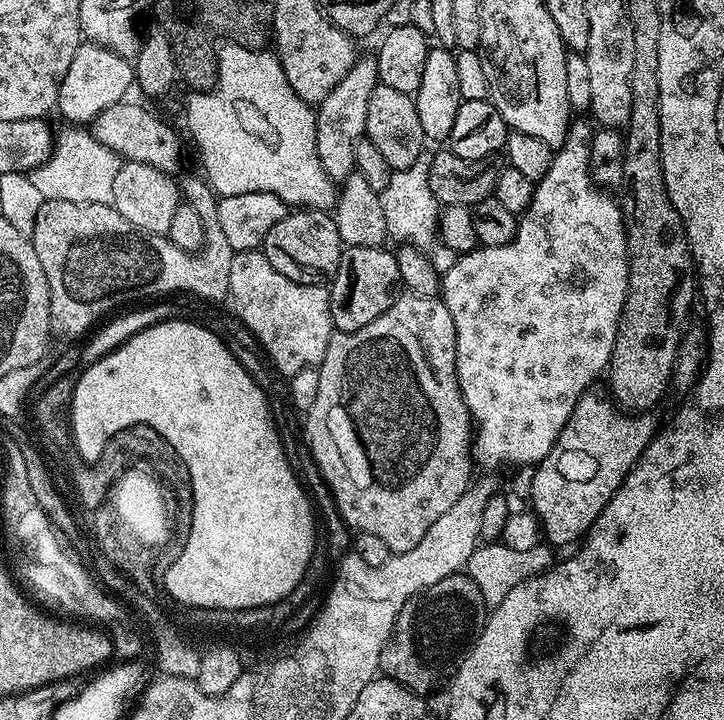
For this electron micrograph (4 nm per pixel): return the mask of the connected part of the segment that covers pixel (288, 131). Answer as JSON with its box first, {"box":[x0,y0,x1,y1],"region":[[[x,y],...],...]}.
{"box":[188,42,337,210],"region":[[[224,42],[216,58],[218,78],[215,88],[208,92],[192,92],[188,100],[188,128],[204,163],[203,175],[217,197],[265,192],[282,198],[296,210],[328,210],[336,203],[337,187],[322,170],[316,149],[316,113],[286,82],[286,74],[275,51],[244,48]]]}

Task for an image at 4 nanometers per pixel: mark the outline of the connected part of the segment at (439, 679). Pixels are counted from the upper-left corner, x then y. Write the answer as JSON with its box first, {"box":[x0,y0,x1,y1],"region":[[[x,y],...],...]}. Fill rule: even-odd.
{"box":[380,574,486,694],"region":[[[466,574],[442,578],[402,606],[390,638],[380,655],[380,672],[417,694],[445,687],[456,674],[464,653],[472,647],[486,616],[486,605],[478,586]]]}

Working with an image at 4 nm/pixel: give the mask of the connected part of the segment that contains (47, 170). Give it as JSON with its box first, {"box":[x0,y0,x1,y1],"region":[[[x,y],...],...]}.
{"box":[27,126,122,204],"region":[[[68,126],[61,136],[59,133],[55,137],[48,161],[39,164],[27,175],[30,182],[34,182],[38,194],[42,194],[45,200],[61,200],[62,202],[78,202],[79,204],[111,204],[114,198],[114,177],[118,175],[121,163],[122,158],[119,154],[102,146],[102,142],[98,142],[92,137],[91,131],[80,126]]]}

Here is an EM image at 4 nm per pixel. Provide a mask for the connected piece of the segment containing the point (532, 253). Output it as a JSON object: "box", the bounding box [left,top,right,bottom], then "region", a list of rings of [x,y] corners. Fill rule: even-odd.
{"box":[438,123,628,469],"region":[[[573,123],[571,127],[569,127],[568,137],[565,138],[564,145],[558,149],[555,155],[553,155],[550,170],[547,174],[545,174],[545,176],[542,177],[542,179],[535,181],[536,189],[534,190],[534,198],[530,202],[530,206],[527,208],[527,210],[525,210],[519,217],[518,223],[516,225],[516,236],[513,238],[513,240],[506,246],[490,246],[489,248],[477,246],[470,252],[465,252],[463,254],[457,255],[455,259],[453,259],[456,261],[454,261],[453,264],[449,266],[448,273],[446,271],[443,273],[440,282],[440,291],[438,293],[439,299],[444,301],[446,310],[450,310],[450,318],[454,318],[454,330],[456,331],[456,381],[460,387],[462,398],[468,407],[468,413],[470,413],[472,416],[472,422],[474,425],[474,435],[472,437],[472,459],[477,469],[504,468],[507,466],[507,464],[529,464],[529,466],[535,466],[539,464],[541,460],[544,460],[546,458],[546,454],[550,454],[550,450],[554,446],[554,442],[558,438],[558,434],[562,434],[562,426],[566,426],[566,422],[570,418],[570,414],[574,414],[574,406],[578,406],[578,402],[584,397],[585,392],[589,391],[589,389],[593,387],[592,380],[598,379],[599,376],[601,379],[601,377],[605,375],[608,364],[612,360],[614,342],[616,341],[616,335],[620,329],[620,315],[622,314],[624,303],[628,297],[628,235],[624,229],[623,207],[621,207],[619,203],[615,204],[615,202],[612,201],[610,197],[608,197],[611,195],[609,195],[605,189],[598,188],[596,183],[592,181],[590,150],[588,149],[588,145],[592,143],[592,133],[594,128],[591,123],[588,124]],[[570,250],[586,250],[586,256],[592,256],[592,258],[596,260],[596,262],[594,262],[594,266],[590,264],[590,268],[596,268],[596,272],[594,272],[594,276],[596,276],[596,278],[594,278],[594,282],[590,282],[590,284],[596,284],[596,290],[590,290],[590,292],[594,292],[590,298],[596,298],[596,300],[590,300],[590,302],[588,302],[588,294],[586,294],[586,298],[584,298],[584,292],[588,292],[588,282],[584,282],[584,278],[582,278],[582,282],[580,282],[580,278],[576,278],[576,274],[574,274],[574,278],[570,278],[570,276],[572,276],[572,274],[568,272],[568,254],[570,254]]]}

